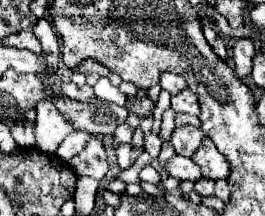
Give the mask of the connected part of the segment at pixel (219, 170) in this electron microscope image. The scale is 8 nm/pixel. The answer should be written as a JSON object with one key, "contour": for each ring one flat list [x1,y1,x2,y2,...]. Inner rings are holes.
{"contour":[[205,138,205,146,201,146,193,158,191,158,203,172,205,178,217,180,217,178,227,178,229,176,229,162,225,160,225,156,217,150,217,146]]}

